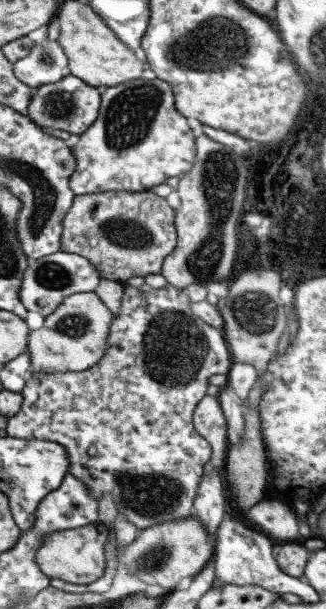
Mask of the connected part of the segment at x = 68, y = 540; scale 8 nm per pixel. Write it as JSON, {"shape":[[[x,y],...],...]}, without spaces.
{"shape":[[[97,520],[79,528],[49,533],[42,540],[41,548],[35,551],[34,561],[37,568],[51,580],[55,578],[69,584],[95,582],[105,568],[103,552],[109,534],[110,527]]]}

